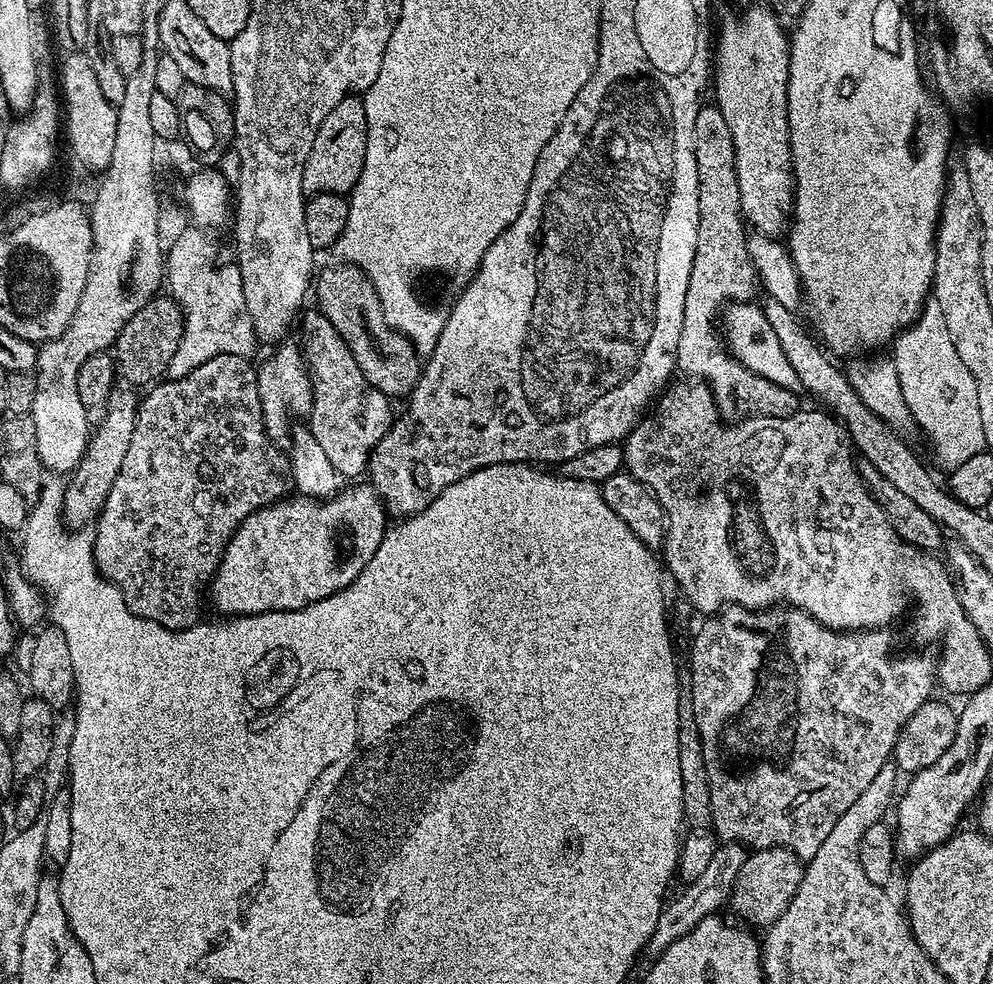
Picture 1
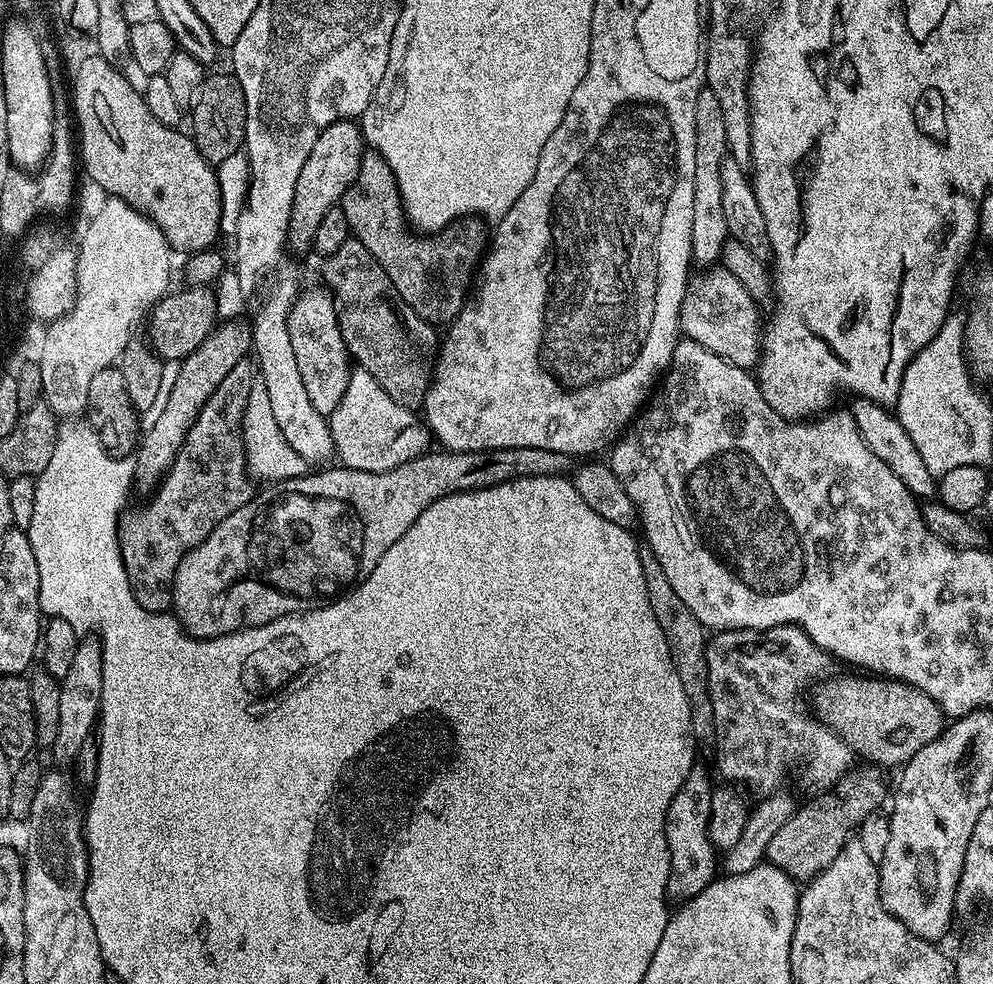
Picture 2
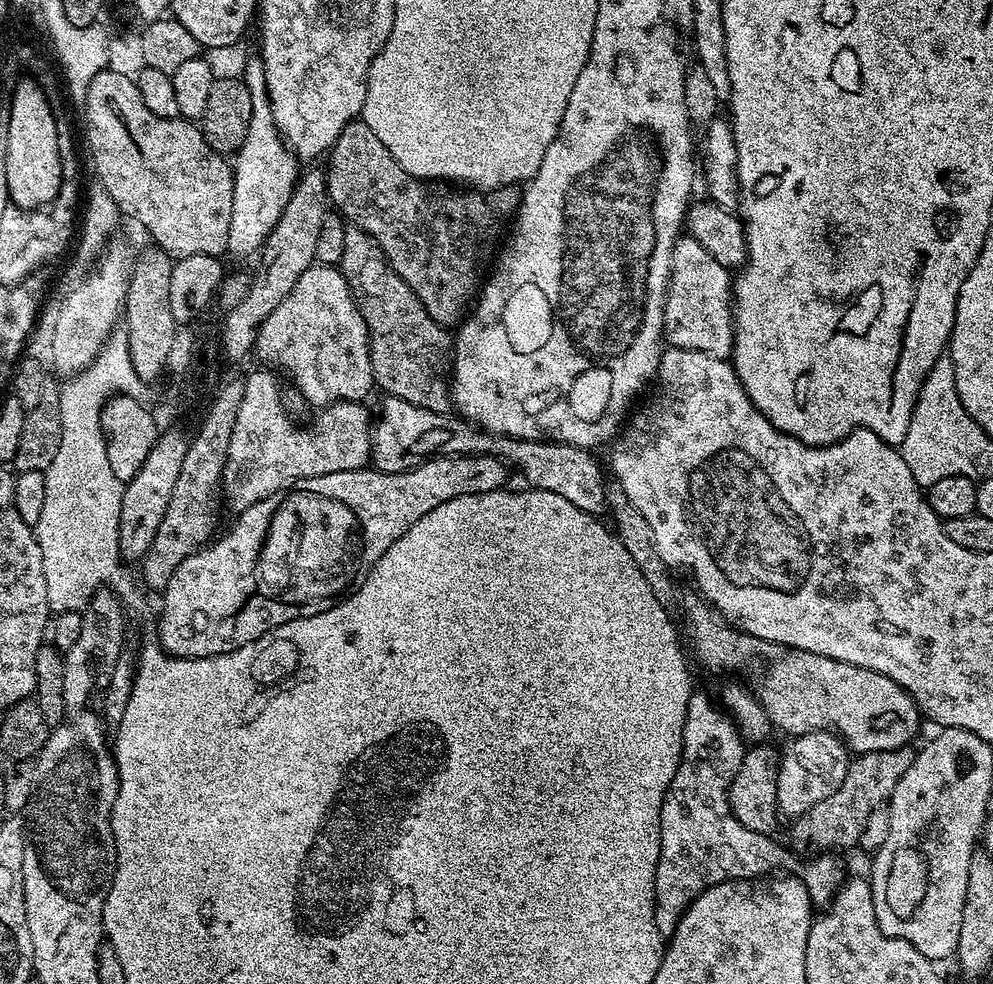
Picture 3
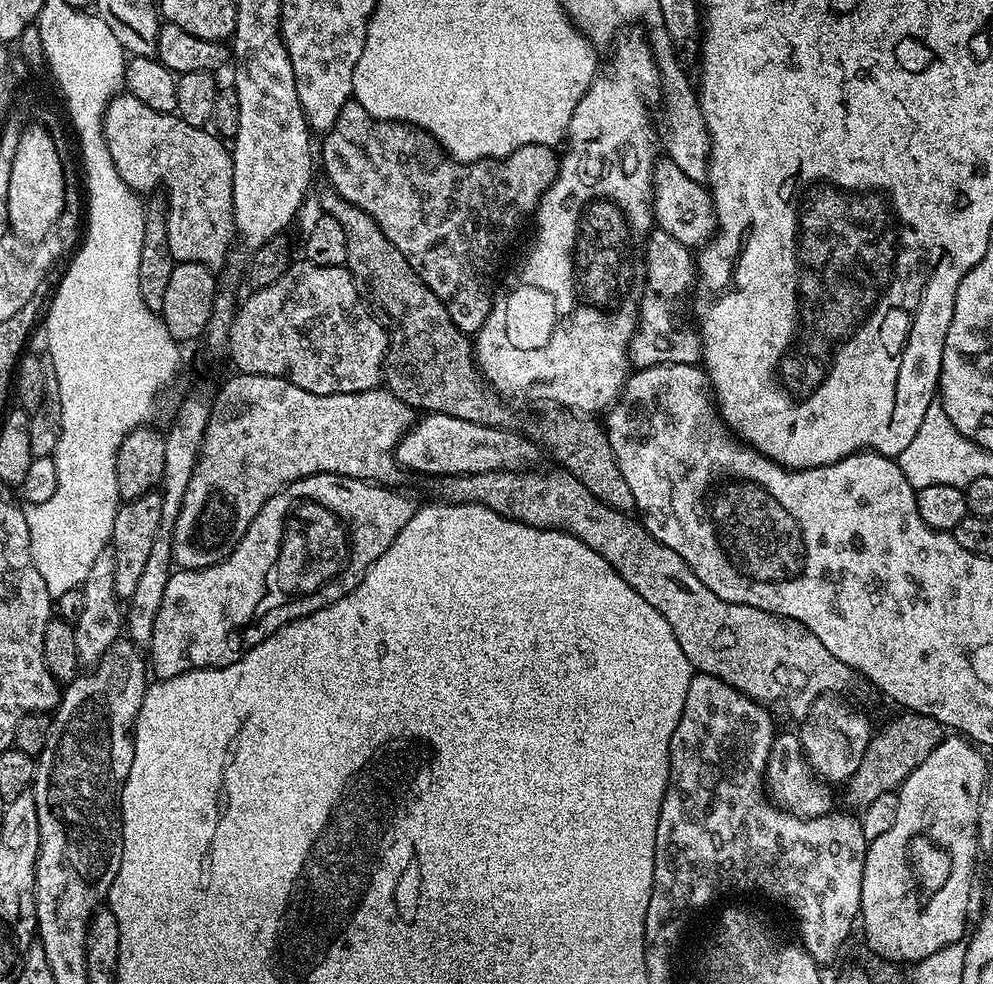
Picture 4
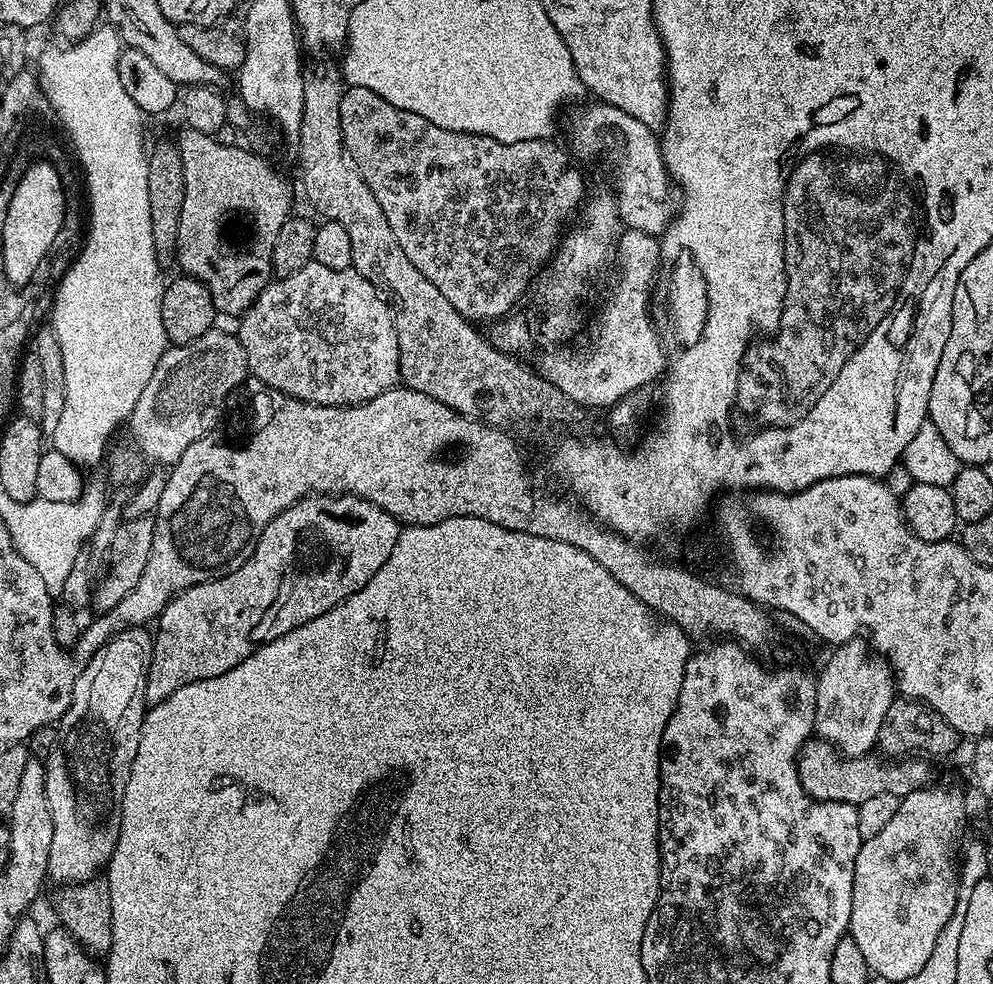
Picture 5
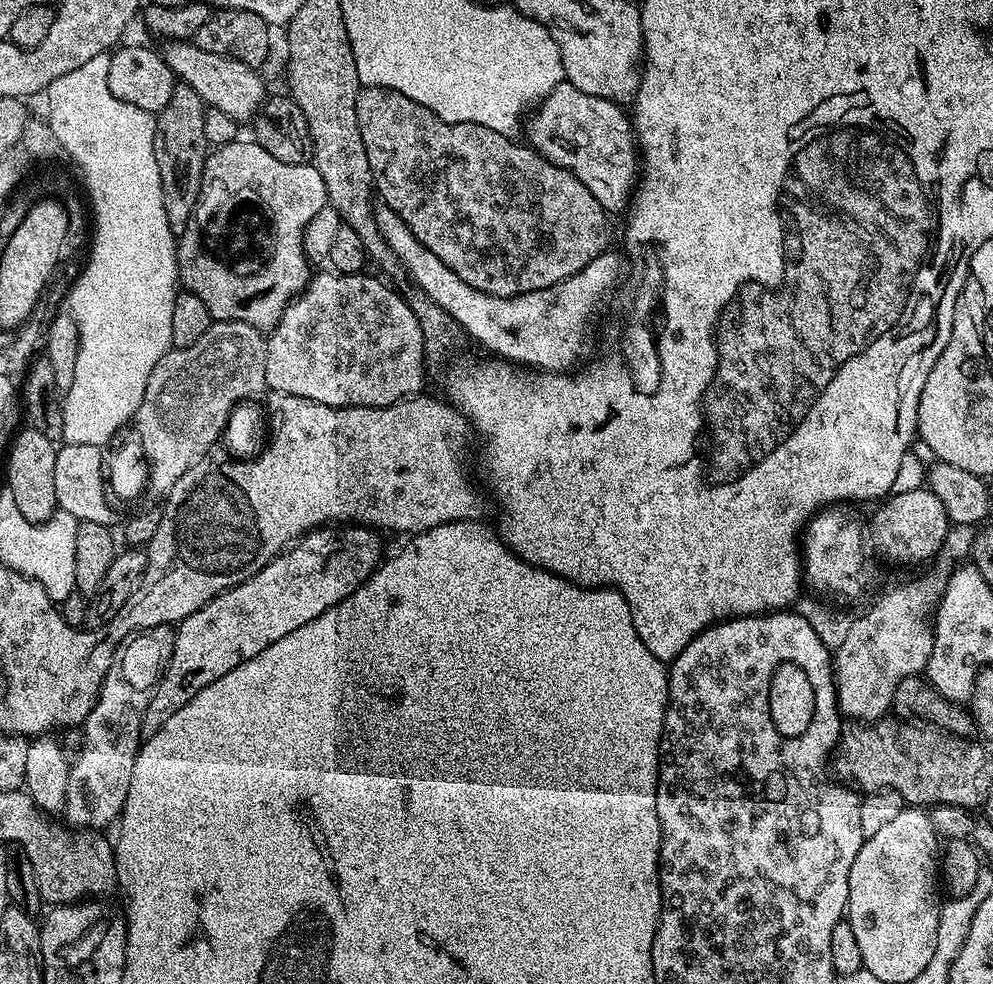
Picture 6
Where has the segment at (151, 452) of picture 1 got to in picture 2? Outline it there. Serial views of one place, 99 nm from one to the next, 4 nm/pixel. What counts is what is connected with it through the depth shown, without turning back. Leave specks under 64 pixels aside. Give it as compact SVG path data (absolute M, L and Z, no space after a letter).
M247 359L240 360L238 366L234 366L226 374L226 378L222 378L222 382L218 382L210 398L200 407L198 418L194 426L190 426L182 446L176 451L168 473L151 493L152 501L145 508L129 507L120 514L116 537L120 543L122 562L130 578L132 596L138 606L146 610L168 612L172 608L172 583L182 558L186 558L186 554L194 550L194 546L203 542L216 529L218 522L234 514L238 506L249 503L254 495L254 480L248 475L248 456L244 453L244 411L253 379L253 365Z

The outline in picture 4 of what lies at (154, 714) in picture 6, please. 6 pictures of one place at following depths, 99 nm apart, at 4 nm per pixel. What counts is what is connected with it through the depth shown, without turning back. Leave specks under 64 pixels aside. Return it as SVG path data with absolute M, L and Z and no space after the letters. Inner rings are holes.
M319 472L313 476L307 476L294 481L279 496L268 500L262 506L262 510L258 510L254 522L250 522L246 534L236 543L236 548L219 564L209 568L180 568L173 571L169 581L166 582L161 608L154 620L153 638L150 645L150 653L152 652L152 660L150 656L151 675L156 680L165 680L166 678L174 678L183 672L193 672L196 668L224 668L226 665L234 663L235 660L239 660L244 653L250 651L254 646L258 646L266 638L270 638L270 634L274 634L290 621L308 616L311 612L317 612L320 608L338 602L343 596L353 592L362 582L368 567L374 562L378 562L378 558L382 558L382 554L386 554L390 542L394 542L394 538L398 538L402 526L406 526L406 522L410 522L410 518L417 510L417 505L412 504L410 497L403 496L402 493L395 492L396 490L392 486L366 480L355 480L349 476L337 476L335 472ZM272 532L280 532L280 549L273 556L271 556Z

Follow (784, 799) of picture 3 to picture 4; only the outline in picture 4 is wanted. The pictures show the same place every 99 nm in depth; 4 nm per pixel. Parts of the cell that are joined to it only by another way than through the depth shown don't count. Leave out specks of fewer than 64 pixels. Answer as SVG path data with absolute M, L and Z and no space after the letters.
M835 695L820 696L798 728L804 759L811 771L829 785L843 785L858 770L862 754L874 735L874 728L860 712L839 704Z

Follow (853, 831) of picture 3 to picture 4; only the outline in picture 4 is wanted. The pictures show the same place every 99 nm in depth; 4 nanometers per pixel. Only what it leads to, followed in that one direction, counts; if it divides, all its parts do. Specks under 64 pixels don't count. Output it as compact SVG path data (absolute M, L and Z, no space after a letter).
M907 710L899 713L884 729L877 731L869 740L866 750L862 754L862 762L858 762L858 770L854 770L854 774L846 781L846 789L844 800L850 807L856 808L852 810L863 810L866 806L870 806L870 802L874 802L874 798L879 798L887 792L896 792L900 785L903 784L909 774L915 768L922 766L922 762L926 762L926 757L930 755L930 750L934 750L940 744L942 739L942 725L937 720L932 720L929 716L923 716L917 712Z

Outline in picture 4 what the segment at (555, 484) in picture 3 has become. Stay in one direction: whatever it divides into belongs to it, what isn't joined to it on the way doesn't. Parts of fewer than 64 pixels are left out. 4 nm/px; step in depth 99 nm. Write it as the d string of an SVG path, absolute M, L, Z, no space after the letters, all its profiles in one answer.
M430 412L421 415L413 423L411 429L405 432L398 442L394 453L397 464L401 469L412 472L425 472L428 476L443 478L446 476L473 476L479 472L523 472L537 467L536 464L542 457L542 449L535 440L527 435L514 432L507 427L495 428L494 426L478 425L476 422L462 421L460 418L447 417L446 414Z

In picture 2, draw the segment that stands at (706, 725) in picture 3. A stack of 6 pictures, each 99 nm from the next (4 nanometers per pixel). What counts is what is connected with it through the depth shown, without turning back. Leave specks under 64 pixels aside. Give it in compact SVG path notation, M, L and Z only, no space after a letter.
M700 766L693 767L684 785L674 794L666 814L666 842L670 850L670 878L668 894L673 901L692 900L718 874L718 856L708 839L708 819L712 813L714 784L708 781Z

